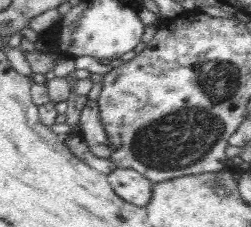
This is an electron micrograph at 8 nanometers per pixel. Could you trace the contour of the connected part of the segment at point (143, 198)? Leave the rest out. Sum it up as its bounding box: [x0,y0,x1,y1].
[106,168,153,208]

